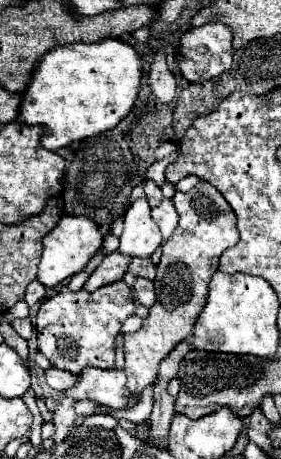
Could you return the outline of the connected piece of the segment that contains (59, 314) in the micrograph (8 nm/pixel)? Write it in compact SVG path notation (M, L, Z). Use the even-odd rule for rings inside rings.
M115 282L97 288L95 292L71 292L63 286L57 294L41 302L37 314L39 352L51 366L71 374L81 374L83 368L109 370L115 366L115 336L131 314L135 314L135 302L131 298L131 288L125 282Z

